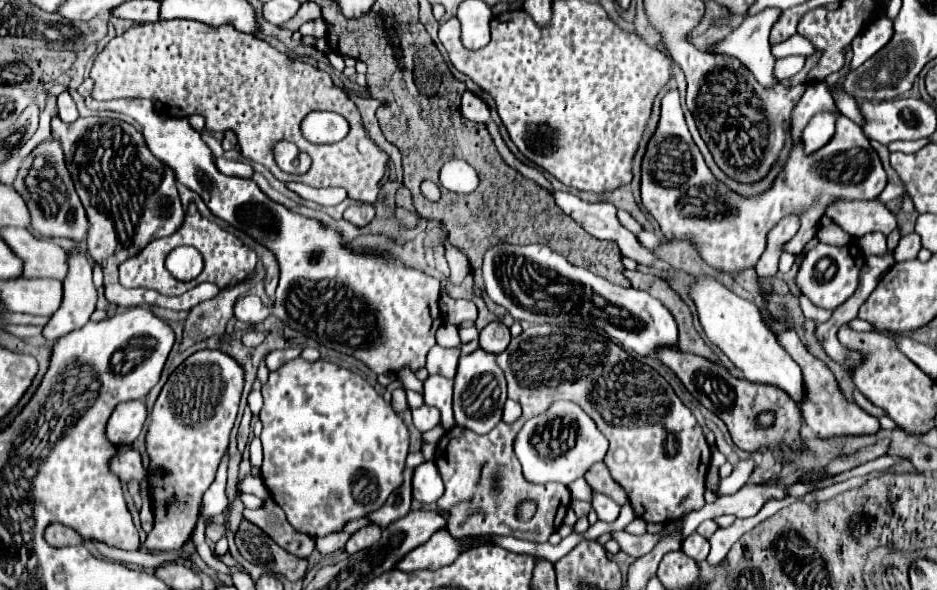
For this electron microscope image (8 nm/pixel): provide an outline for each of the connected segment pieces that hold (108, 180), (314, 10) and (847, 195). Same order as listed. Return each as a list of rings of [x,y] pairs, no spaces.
[[[61,118],[51,120],[51,138],[57,140],[65,154],[67,170],[75,182],[75,190],[87,210],[91,230],[87,248],[91,258],[103,268],[105,274],[105,298],[121,308],[157,304],[169,310],[191,310],[197,304],[211,300],[219,294],[215,284],[203,282],[181,296],[163,296],[155,290],[135,288],[127,290],[119,284],[117,268],[129,256],[135,256],[145,244],[171,236],[185,218],[181,208],[175,172],[157,160],[139,130],[131,124],[113,118],[79,118],[65,124]]]
[[[309,2],[309,4],[303,4],[299,8],[299,12],[293,16],[293,20],[285,22],[281,28],[287,28],[287,30],[299,30],[299,26],[305,22],[305,20],[311,20],[311,18],[319,18],[321,16],[321,8],[315,4],[315,2]]]
[[[824,84],[807,86],[803,98],[793,110],[793,150],[783,170],[783,178],[777,178],[775,186],[759,198],[741,198],[725,188],[725,184],[717,182],[713,174],[709,174],[709,168],[705,166],[705,160],[687,130],[679,104],[679,90],[669,88],[661,100],[657,130],[647,144],[641,164],[643,208],[647,208],[647,212],[657,220],[667,240],[691,238],[691,242],[701,250],[701,256],[707,264],[727,272],[755,266],[765,250],[767,232],[783,216],[795,212],[801,214],[801,228],[797,236],[785,246],[785,250],[789,250],[791,254],[799,254],[803,246],[813,238],[813,234],[817,234],[819,220],[827,204],[831,204],[835,198],[873,200],[883,192],[887,184],[887,174],[877,152],[871,148],[869,138],[847,116],[839,116],[837,132],[825,148],[821,148],[813,156],[805,156],[799,144],[801,128],[805,128],[809,116],[813,116],[815,112],[835,108],[834,100]]]

